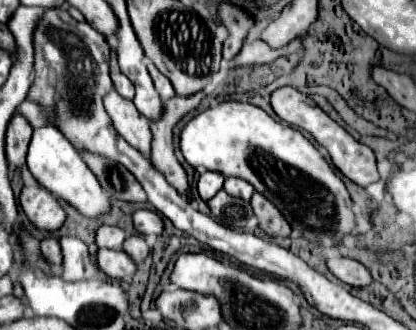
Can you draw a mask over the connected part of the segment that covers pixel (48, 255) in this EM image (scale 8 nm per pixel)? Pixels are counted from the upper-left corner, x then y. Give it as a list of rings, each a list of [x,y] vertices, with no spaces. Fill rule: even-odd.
[[[47,237],[41,241],[41,255],[51,265],[61,265],[61,261],[63,261],[61,247],[59,247],[59,241],[55,237]]]

